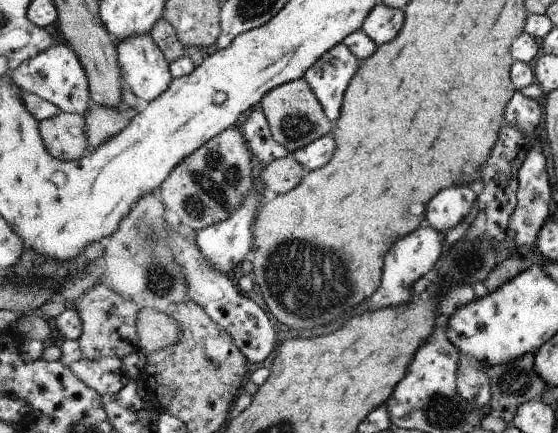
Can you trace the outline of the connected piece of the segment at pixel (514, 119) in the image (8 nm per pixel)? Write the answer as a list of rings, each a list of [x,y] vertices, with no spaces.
[[[520,91],[516,92],[506,106],[505,125],[517,126],[527,135],[535,132],[535,127],[542,118],[542,110],[536,100],[525,97]]]

